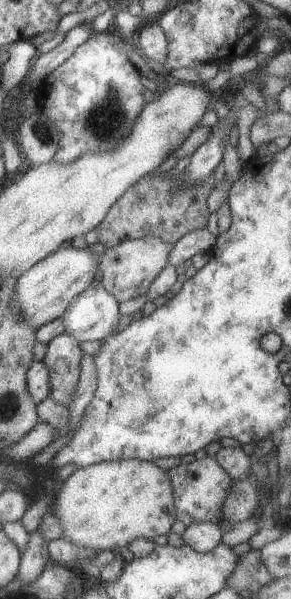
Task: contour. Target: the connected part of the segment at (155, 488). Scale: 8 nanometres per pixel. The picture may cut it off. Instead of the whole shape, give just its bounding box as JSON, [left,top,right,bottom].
[54,459,176,558]

